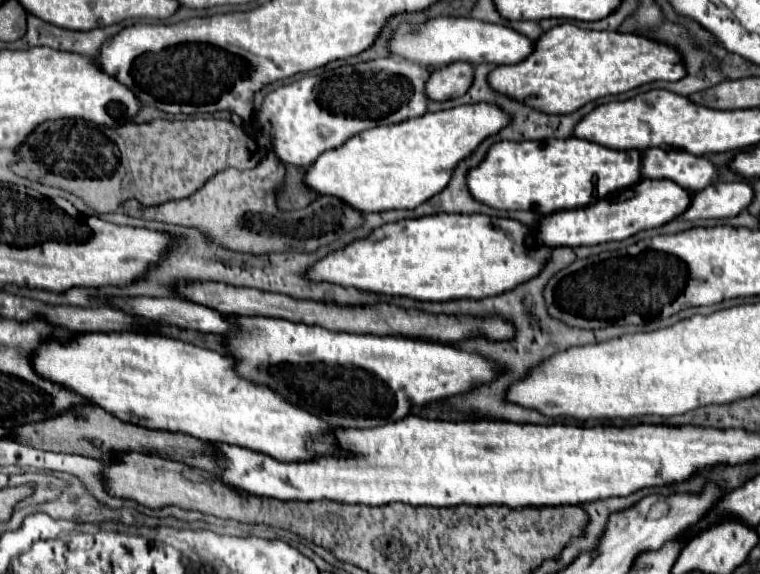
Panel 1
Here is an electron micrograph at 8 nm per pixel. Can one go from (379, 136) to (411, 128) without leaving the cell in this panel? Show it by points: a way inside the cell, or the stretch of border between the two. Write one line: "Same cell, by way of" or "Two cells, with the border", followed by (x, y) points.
Same cell, by way of (379, 137)

